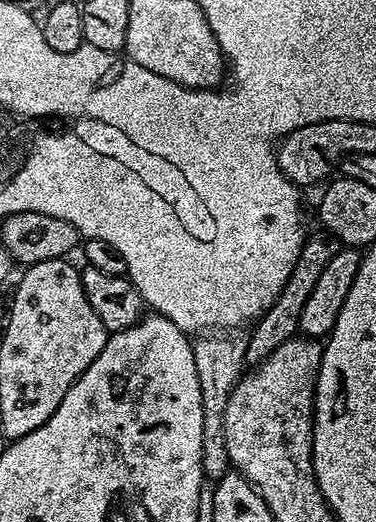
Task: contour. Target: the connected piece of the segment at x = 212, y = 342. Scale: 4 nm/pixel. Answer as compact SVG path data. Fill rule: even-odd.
M242 329L230 332L207 332L194 339L193 360L197 364L197 380L201 380L203 409L203 476L208 483L219 482L229 472L231 461L225 449L225 404L229 404L232 388L239 382L247 360L248 335Z

